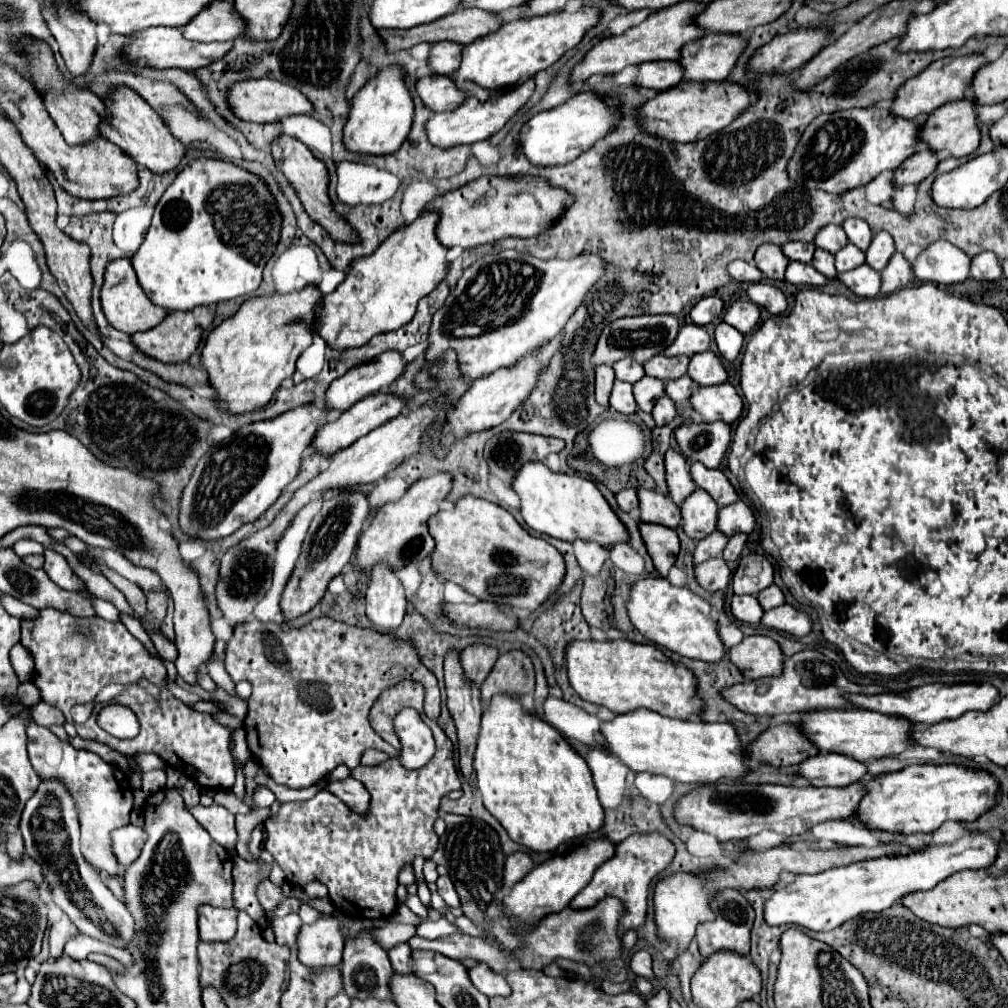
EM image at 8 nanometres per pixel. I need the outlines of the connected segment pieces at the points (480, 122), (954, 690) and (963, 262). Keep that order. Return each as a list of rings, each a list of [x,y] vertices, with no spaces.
[[[531,78],[519,86],[495,92],[485,102],[477,100],[475,96],[469,96],[465,100],[465,104],[461,104],[459,108],[451,110],[451,112],[437,112],[429,118],[429,122],[427,122],[429,142],[439,148],[451,148],[455,144],[473,144],[477,140],[485,140],[489,136],[497,134],[517,114],[517,110],[531,98],[533,92],[535,92],[535,78]]]
[[[925,684],[913,690],[905,690],[899,694],[877,694],[877,696],[853,696],[853,704],[859,708],[891,714],[891,716],[903,716],[911,722],[941,722],[941,720],[955,720],[957,716],[963,716],[969,710],[987,712],[997,704],[999,690],[993,684]]]
[[[947,240],[933,242],[925,252],[913,262],[913,274],[925,282],[937,284],[957,284],[967,280],[971,256]]]

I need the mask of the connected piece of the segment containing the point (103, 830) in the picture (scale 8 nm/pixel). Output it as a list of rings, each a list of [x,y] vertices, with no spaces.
[[[29,724],[27,728],[29,736],[29,758],[35,768],[35,772],[41,776],[41,780],[61,780],[69,794],[75,800],[79,824],[81,824],[81,854],[83,858],[97,868],[103,876],[119,878],[119,862],[111,850],[111,832],[115,828],[121,828],[129,824],[129,812],[131,812],[131,784],[129,776],[121,772],[117,766],[107,764],[101,756],[89,750],[77,750],[69,742],[59,740],[51,730],[41,728],[37,724]]]

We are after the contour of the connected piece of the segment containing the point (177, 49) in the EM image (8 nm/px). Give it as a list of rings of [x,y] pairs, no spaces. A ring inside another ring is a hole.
[[[147,28],[145,32],[133,34],[131,44],[125,48],[127,56],[137,60],[139,66],[155,66],[155,68],[185,68],[185,70],[197,70],[203,66],[209,66],[217,60],[221,60],[229,50],[233,48],[233,42],[211,42],[201,44],[187,40],[183,36],[181,28]]]

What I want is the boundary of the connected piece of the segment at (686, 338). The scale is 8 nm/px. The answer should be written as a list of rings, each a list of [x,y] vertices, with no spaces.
[[[687,324],[679,330],[679,336],[675,338],[675,342],[665,350],[667,356],[679,356],[679,354],[685,354],[685,356],[693,356],[697,352],[705,352],[709,350],[709,334],[705,332],[703,326],[697,326],[697,324]]]

